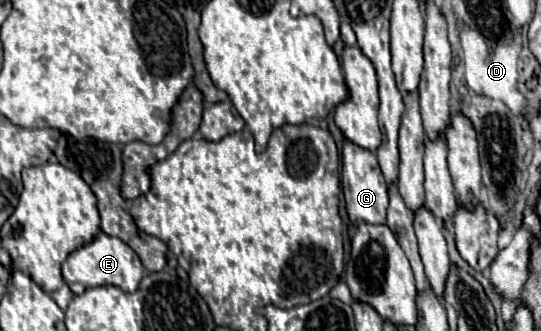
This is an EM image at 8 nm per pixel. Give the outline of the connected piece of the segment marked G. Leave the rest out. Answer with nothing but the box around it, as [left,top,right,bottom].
[341,141,389,225]

